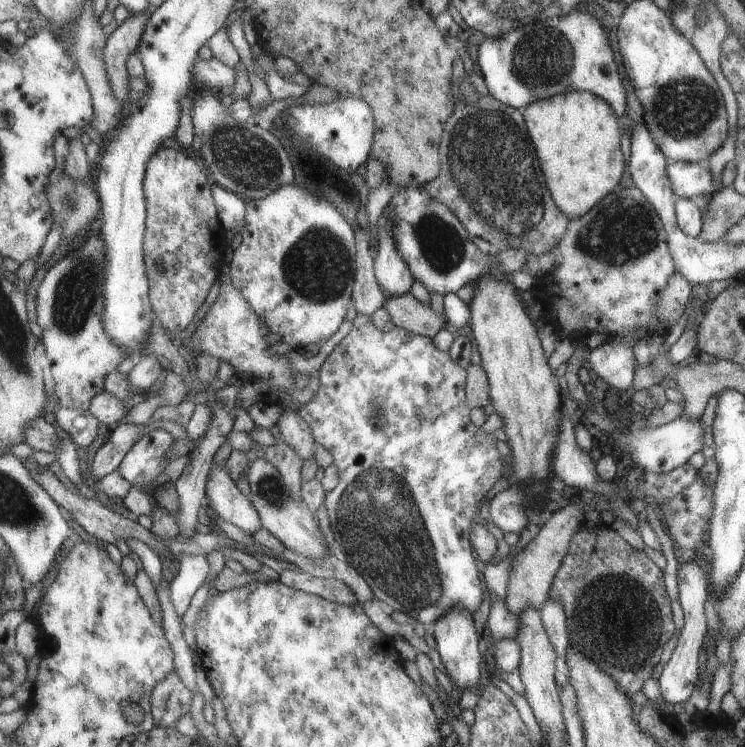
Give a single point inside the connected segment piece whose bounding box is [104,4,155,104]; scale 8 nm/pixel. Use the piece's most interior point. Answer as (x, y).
(123, 41)

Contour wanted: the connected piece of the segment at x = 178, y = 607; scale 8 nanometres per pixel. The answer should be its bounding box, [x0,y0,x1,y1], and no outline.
[169,553,209,618]

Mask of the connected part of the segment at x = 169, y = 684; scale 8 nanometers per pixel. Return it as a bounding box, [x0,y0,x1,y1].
[150,671,192,727]

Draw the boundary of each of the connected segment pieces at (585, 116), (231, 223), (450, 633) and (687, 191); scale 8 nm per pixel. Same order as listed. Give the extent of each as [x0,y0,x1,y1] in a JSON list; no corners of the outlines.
[[523,91,623,218],[212,183,245,232],[432,605,479,690],[666,162,713,199]]

